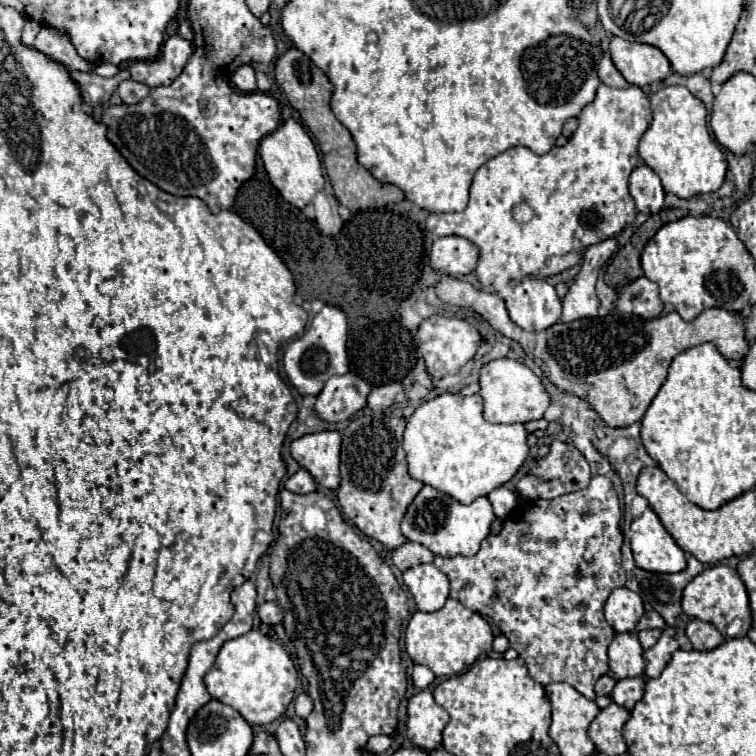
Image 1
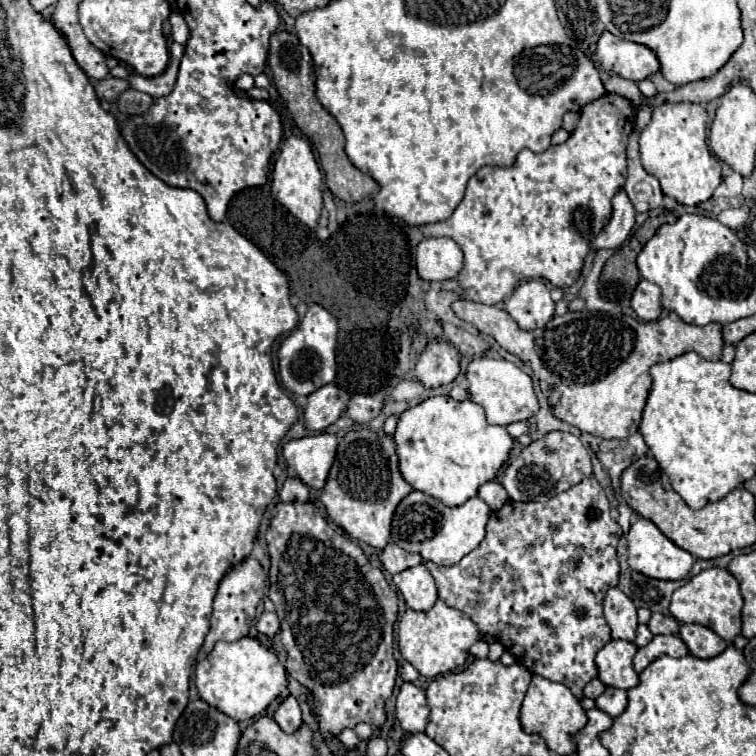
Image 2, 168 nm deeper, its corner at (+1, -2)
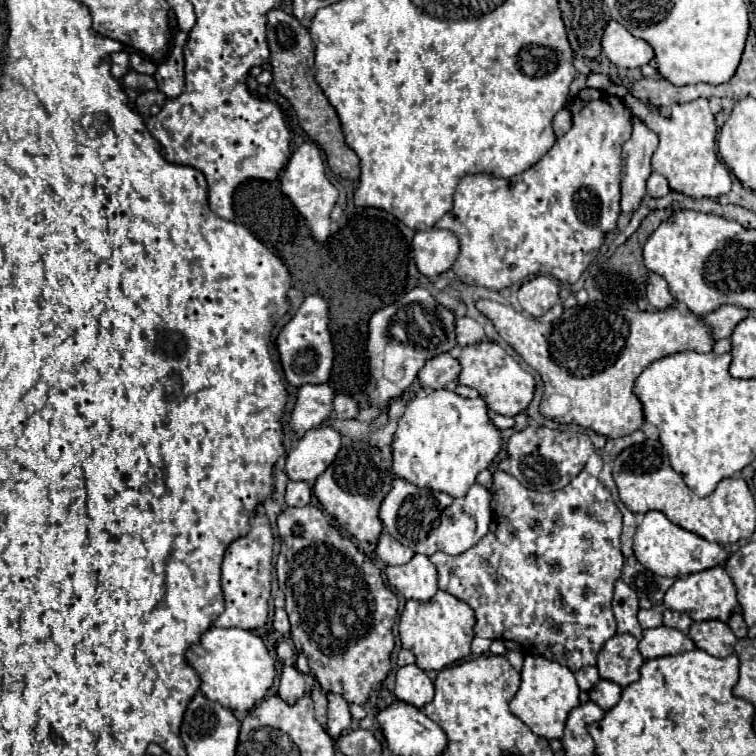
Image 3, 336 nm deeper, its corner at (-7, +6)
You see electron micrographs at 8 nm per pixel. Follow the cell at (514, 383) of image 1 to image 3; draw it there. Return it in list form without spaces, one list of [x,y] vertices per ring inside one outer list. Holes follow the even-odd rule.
[[[478,342],[472,346],[462,346],[458,354],[458,362],[462,372],[458,376],[458,384],[470,386],[478,390],[480,398],[488,404],[488,408],[502,416],[516,416],[524,412],[534,396],[534,376],[526,372],[504,348],[496,342]]]

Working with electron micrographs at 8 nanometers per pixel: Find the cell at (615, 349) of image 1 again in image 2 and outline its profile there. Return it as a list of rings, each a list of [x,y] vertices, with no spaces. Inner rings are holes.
[[[456,300],[452,310],[458,318],[474,324],[480,332],[490,334],[502,348],[534,370],[552,412],[560,420],[600,438],[628,438],[638,430],[642,410],[652,388],[650,366],[654,362],[666,362],[690,350],[716,362],[722,358],[724,350],[720,324],[710,322],[706,326],[694,326],[686,324],[678,316],[640,322],[638,318],[624,314],[622,334],[622,314],[612,316],[582,310],[554,316],[546,328],[524,332],[516,326],[512,316],[498,306]]]

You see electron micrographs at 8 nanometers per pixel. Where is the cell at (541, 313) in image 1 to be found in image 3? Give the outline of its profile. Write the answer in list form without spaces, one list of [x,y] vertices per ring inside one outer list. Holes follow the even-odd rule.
[[[536,276],[518,290],[518,304],[532,316],[544,316],[558,302],[558,284],[550,276]]]

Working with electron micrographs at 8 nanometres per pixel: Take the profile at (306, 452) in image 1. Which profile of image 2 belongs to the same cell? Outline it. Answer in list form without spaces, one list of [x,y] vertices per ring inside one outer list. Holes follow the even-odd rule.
[[[322,432],[290,440],[282,454],[292,474],[296,474],[306,486],[322,490],[336,456],[336,436]]]

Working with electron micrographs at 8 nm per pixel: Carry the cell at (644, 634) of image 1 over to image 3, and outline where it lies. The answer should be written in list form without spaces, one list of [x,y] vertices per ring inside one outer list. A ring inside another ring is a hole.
[[[640,610],[638,612],[638,620],[640,620],[640,626],[646,630],[646,628],[656,628],[662,624],[662,614],[656,612],[656,610]]]

